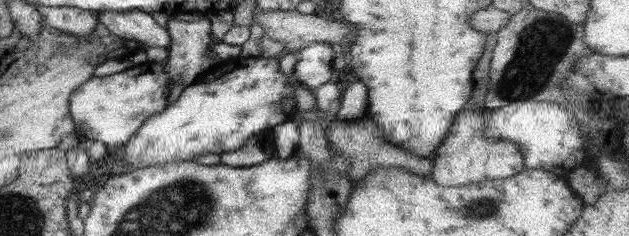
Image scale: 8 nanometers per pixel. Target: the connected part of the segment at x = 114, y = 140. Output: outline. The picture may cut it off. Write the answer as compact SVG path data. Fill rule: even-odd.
M145 62L129 69L103 77L91 77L78 86L69 96L69 112L79 139L91 139L102 142L109 152L115 153L134 135L136 128L152 114L167 107L170 91L170 78L165 72L165 64Z

